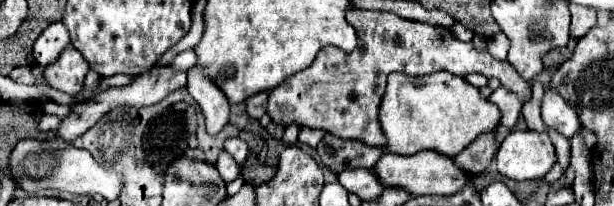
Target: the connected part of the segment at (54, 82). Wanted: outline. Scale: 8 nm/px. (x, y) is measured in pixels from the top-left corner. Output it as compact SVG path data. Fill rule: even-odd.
M69 43L65 47L63 55L59 55L59 59L55 59L55 63L49 63L45 67L45 77L53 89L75 95L81 91L87 71L89 71L87 61Z

